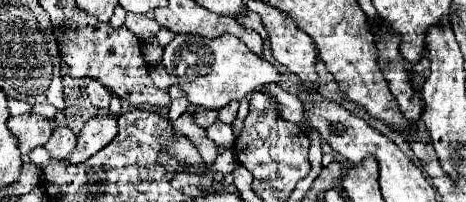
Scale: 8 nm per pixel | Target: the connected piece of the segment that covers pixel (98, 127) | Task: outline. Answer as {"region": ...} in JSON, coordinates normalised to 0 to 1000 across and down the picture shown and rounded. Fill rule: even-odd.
{"region":[[[245,569],[189,589],[167,668],[165,718],[146,777],[146,797],[157,812],[180,807],[189,777],[227,728],[249,678],[249,658],[253,619]]]}

